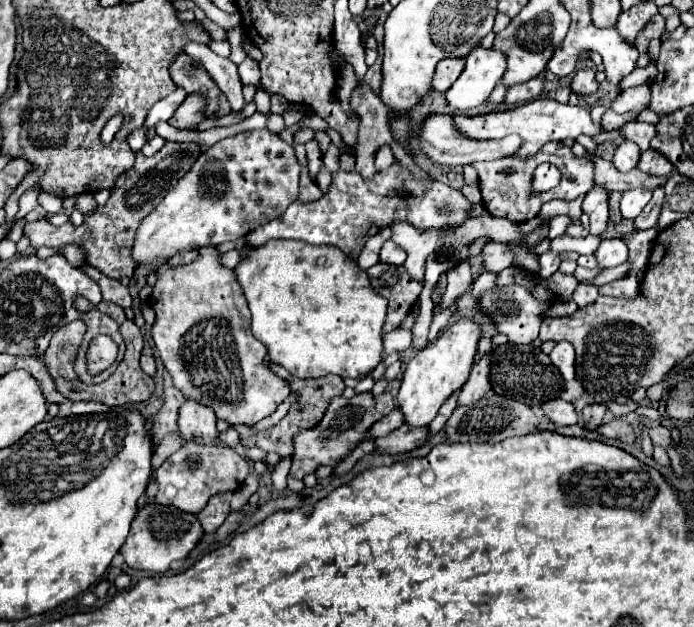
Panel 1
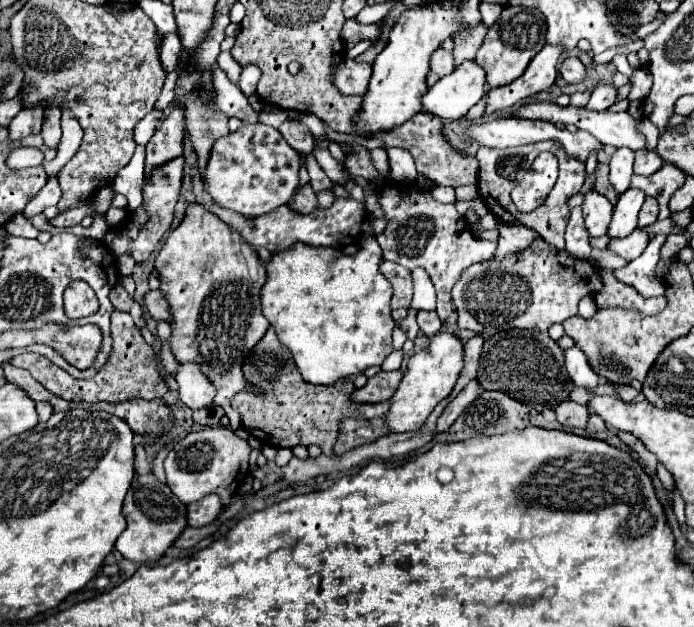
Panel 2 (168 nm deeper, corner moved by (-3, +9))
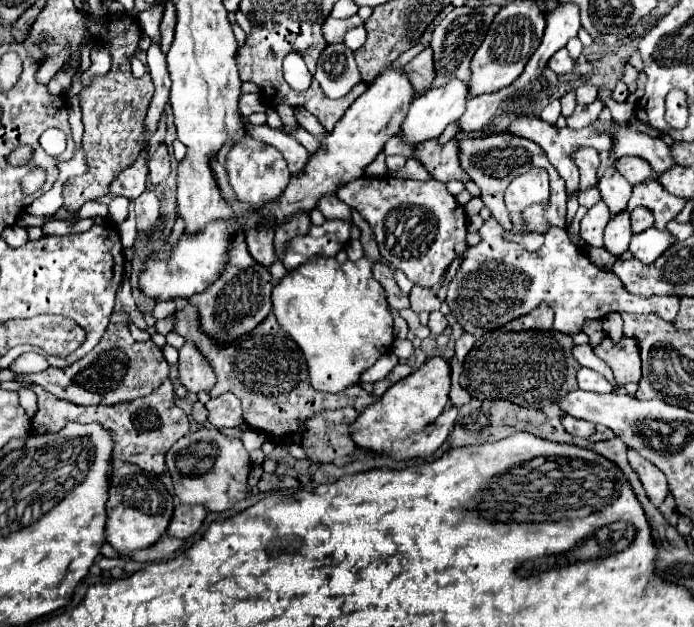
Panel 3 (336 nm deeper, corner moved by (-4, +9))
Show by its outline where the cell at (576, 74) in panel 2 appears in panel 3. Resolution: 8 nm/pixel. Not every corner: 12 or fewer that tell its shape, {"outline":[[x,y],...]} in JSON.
{"outline":[[557,50],[549,58],[549,68],[557,74],[569,74],[575,62],[567,50]]}

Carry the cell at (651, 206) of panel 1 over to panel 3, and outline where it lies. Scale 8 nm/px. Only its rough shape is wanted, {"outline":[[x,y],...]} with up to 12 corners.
{"outline":[[643,208],[631,210],[633,234],[653,226],[653,214]]}

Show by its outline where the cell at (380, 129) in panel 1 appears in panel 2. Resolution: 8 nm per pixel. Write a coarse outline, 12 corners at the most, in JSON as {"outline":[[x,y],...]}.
{"outline":[[342,60],[334,70],[336,88],[364,96],[370,64]]}

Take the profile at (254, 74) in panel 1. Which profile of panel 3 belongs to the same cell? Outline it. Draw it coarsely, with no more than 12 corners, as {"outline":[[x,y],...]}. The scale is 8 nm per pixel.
{"outline":[[241,94],[239,106],[245,118],[267,112],[261,94]]}

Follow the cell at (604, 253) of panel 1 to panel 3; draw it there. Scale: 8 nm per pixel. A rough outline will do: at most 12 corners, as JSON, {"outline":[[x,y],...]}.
{"outline":[[649,228],[631,238],[637,260],[651,264],[675,242],[667,230]]}

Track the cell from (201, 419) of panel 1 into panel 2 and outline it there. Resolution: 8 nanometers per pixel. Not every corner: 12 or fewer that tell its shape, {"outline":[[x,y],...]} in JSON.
{"outline":[[180,364],[180,400],[190,410],[212,404],[216,390],[200,366]]}

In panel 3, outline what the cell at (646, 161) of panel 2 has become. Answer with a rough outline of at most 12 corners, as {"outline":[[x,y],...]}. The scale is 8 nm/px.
{"outline":[[619,158],[613,166],[633,186],[653,170],[641,158]]}

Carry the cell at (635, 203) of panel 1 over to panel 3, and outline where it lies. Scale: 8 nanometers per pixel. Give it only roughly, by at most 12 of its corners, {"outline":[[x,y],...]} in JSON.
{"outline":[[629,212],[605,228],[605,250],[621,256],[631,242]]}

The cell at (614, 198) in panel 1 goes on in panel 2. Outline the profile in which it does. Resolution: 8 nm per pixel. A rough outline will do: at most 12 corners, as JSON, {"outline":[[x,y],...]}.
{"outline":[[598,164],[594,190],[616,206],[618,194],[608,182],[608,164]]}

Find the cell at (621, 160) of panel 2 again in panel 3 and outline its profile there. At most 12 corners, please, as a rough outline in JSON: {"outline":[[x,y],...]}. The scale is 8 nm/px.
{"outline":[[613,166],[599,180],[611,216],[627,208],[633,186]]}

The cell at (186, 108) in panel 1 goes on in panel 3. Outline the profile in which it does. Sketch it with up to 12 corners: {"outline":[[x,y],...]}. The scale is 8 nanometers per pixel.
{"outline":[[159,146],[149,160],[149,178],[163,182],[171,172],[167,148]]}

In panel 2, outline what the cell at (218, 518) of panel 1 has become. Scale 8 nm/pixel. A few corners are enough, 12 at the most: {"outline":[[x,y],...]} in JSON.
{"outline":[[218,494],[188,506],[188,526],[206,526],[222,512]]}

